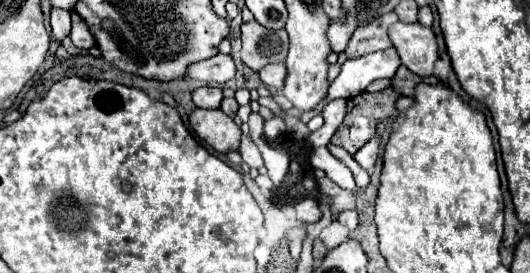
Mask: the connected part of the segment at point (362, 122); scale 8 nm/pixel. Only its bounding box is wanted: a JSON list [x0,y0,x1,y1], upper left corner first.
[332,88,402,154]

